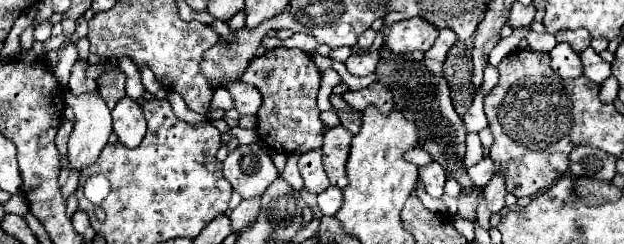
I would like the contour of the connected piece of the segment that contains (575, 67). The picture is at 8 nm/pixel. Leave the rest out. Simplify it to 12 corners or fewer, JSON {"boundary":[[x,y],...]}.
{"boundary":[[566,43],[550,51],[552,69],[574,79],[582,75],[582,59]]}

